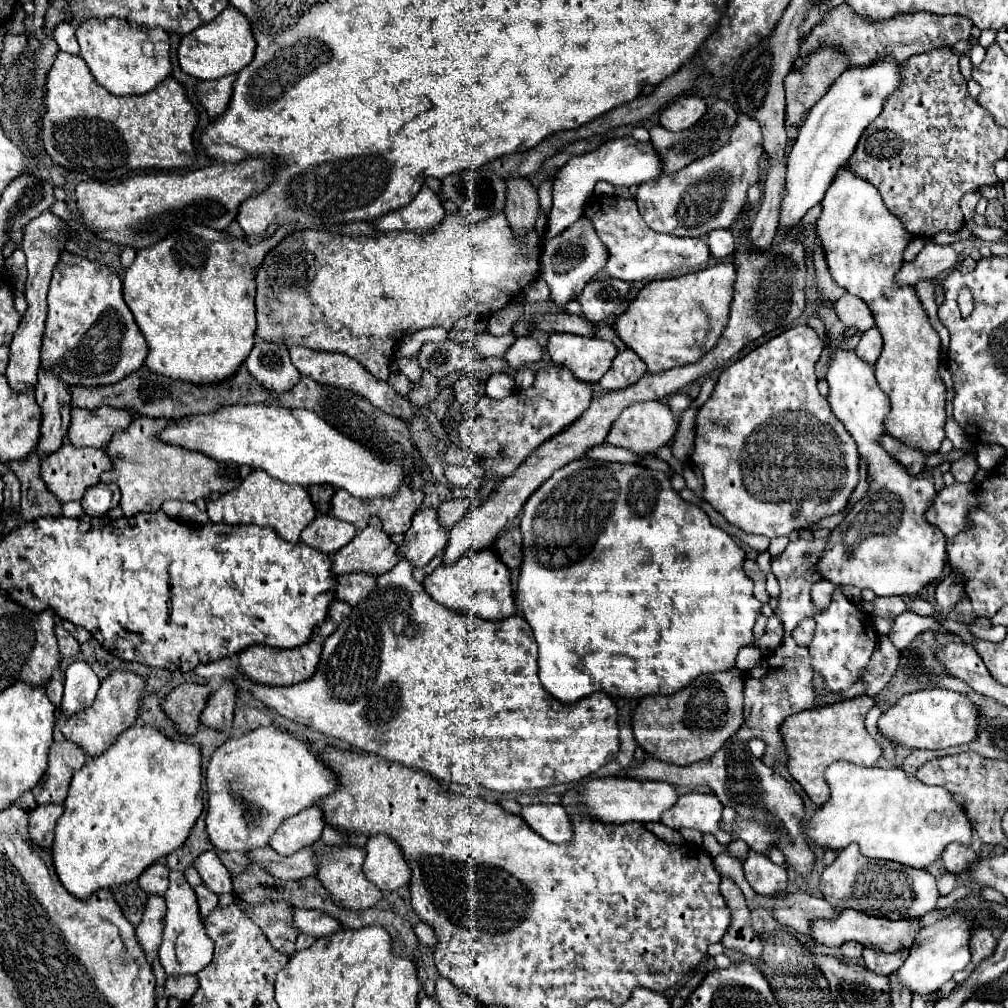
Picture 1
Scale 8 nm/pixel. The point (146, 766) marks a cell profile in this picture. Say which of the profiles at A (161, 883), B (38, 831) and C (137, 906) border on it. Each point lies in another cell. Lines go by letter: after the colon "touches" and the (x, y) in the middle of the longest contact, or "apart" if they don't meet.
A: touches (145, 869)
B: touches (55, 825)
C: touches (124, 883)

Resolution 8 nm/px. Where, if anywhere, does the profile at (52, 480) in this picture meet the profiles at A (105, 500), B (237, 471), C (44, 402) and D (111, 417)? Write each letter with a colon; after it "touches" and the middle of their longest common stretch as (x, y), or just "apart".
A: touches (88, 487)
B: touches (111, 462)
C: touches (56, 450)
D: touches (82, 447)

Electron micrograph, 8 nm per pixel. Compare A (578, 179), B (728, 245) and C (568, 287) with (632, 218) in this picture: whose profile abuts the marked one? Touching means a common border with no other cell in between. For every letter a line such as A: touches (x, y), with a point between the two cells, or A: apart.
A: touches (586, 202)
B: touches (708, 246)
C: touches (599, 238)

